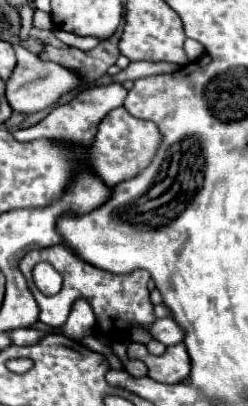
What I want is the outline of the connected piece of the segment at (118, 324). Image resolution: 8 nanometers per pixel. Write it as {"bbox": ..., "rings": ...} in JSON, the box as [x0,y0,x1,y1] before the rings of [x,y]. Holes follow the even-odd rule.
{"bbox":[18,245,156,339],"rings":[[[54,245],[54,247],[30,251],[26,257],[20,259],[18,269],[26,277],[28,287],[30,287],[30,291],[34,293],[34,297],[38,301],[40,321],[44,325],[64,325],[76,299],[92,301],[92,305],[94,305],[92,309],[94,309],[94,315],[96,315],[98,331],[106,333],[106,337],[112,337],[112,339],[116,335],[126,335],[134,325],[148,325],[148,323],[152,323],[156,319],[152,315],[150,293],[148,293],[148,287],[146,287],[146,283],[150,281],[150,273],[148,271],[132,271],[130,275],[114,275],[114,273],[108,273],[104,269],[98,269],[98,267],[82,261],[66,245]],[[40,261],[50,263],[64,279],[62,291],[58,295],[54,295],[54,297],[42,297],[42,293],[36,291],[36,287],[34,287],[32,269]]]}

